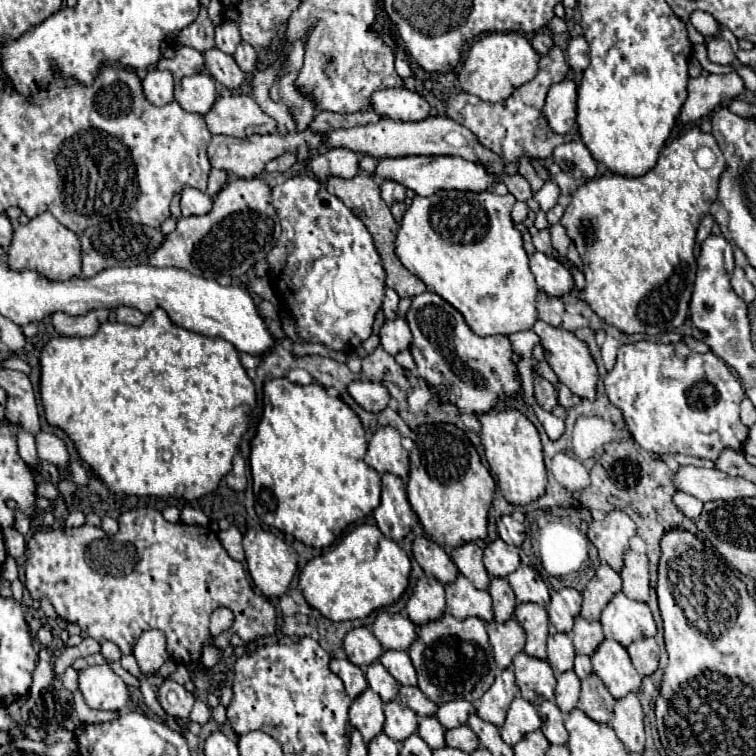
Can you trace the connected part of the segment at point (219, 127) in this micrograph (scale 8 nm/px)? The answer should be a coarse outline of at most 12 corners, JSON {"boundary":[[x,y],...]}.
{"boundary":[[221,96],[211,134],[275,134],[277,122],[249,96]]}

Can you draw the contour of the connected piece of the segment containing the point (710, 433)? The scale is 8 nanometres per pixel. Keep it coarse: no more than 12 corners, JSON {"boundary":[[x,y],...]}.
{"boundary":[[685,342],[623,344],[605,378],[655,454],[741,452],[741,382]]}

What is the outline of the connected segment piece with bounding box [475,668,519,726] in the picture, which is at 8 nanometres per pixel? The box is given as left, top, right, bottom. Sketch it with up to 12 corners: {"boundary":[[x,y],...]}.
{"boundary":[[505,668],[475,702],[477,716],[503,726],[519,694],[513,668]]}

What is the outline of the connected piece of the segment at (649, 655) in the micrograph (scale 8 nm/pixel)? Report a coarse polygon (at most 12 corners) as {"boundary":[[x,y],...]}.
{"boundary":[[655,638],[627,646],[641,676],[657,670],[661,650]]}

